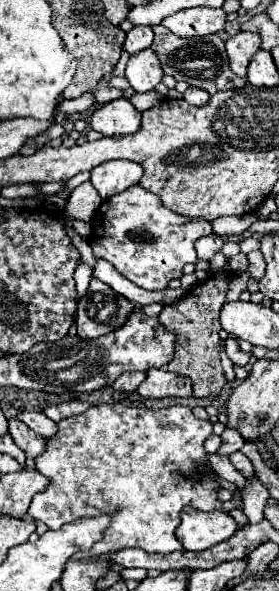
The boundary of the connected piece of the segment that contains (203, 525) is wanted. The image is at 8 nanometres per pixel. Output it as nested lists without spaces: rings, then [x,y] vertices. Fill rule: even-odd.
[[[185,507],[181,511],[181,525],[177,529],[177,539],[181,541],[185,551],[203,551],[225,539],[229,539],[237,525],[231,515],[225,511],[197,511],[193,507]]]

